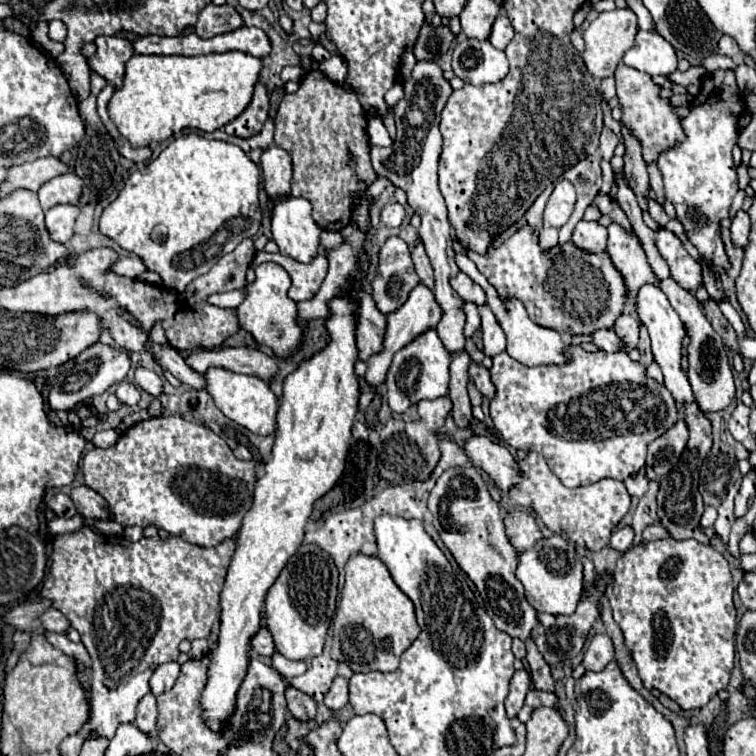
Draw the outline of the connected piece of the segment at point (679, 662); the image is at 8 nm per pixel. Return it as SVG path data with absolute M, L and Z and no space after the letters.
M652 540L618 558L608 600L648 690L656 688L684 710L702 708L728 686L734 644L734 582L726 558L698 540Z

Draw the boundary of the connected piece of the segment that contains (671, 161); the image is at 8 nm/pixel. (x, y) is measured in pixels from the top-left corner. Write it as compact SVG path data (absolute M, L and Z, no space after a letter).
M712 72L702 84L702 90L694 100L692 112L682 120L686 142L662 152L658 158L666 198L674 204L688 240L698 248L702 258L712 262L712 266L716 266L718 270L730 268L730 260L724 252L724 242L720 238L720 220L728 218L732 198L738 192L738 176L732 160L732 148L738 142L738 118L742 116L742 112L744 106L738 94L734 72Z

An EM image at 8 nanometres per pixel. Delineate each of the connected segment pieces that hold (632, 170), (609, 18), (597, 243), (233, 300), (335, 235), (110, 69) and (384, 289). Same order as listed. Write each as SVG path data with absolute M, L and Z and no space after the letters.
M622 126L622 134L626 138L624 146L626 146L626 154L624 154L624 170L626 170L626 176L630 180L630 188L634 190L636 198L638 198L638 204L642 210L646 210L646 194L650 190L650 184L648 184L648 170L646 170L646 162L642 158L642 148L638 144L636 138L632 138L628 134L628 130Z
M628 8L628 10L612 10L612 12L602 12L596 20L590 22L590 26L584 30L584 52L582 52L582 60L588 68L588 72L594 78L608 78L614 74L618 62L622 60L624 52L630 50L634 46L634 36L638 32L638 20L636 14Z
M580 220L572 232L572 244L584 252L602 252L606 248L608 230L598 222Z
M242 286L240 290L224 292L224 294L212 294L208 300L210 304L220 306L220 308L236 308L238 304L242 304L244 298L246 298L246 286Z
M324 230L324 232L320 234L318 254L320 254L320 256L328 256L328 252L330 252L330 250L334 250L334 248L338 248L342 242L344 242L344 238L342 238L342 234L340 234L340 232Z
M98 36L96 46L98 46L98 60L102 60L102 72L106 72L112 86L120 88L124 66L134 54L130 42L118 36Z
M398 236L388 238L384 248L380 250L380 266L372 282L378 310L382 314L398 310L418 282L420 280L414 272L414 262L410 260L408 244Z

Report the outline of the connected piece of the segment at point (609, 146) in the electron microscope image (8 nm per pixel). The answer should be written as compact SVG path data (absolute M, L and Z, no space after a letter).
M610 128L602 130L602 134L600 134L600 152L602 152L604 160L610 160L614 156L614 150L616 150L618 142L620 142L618 136Z

